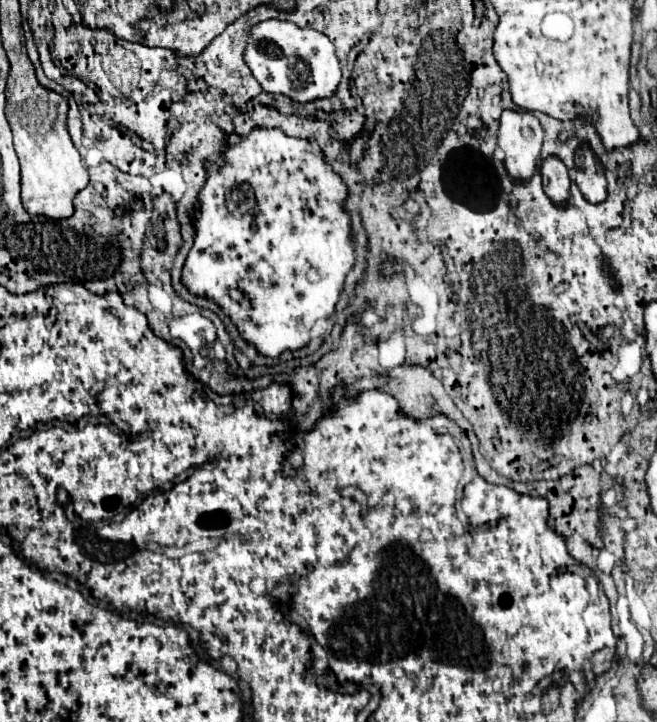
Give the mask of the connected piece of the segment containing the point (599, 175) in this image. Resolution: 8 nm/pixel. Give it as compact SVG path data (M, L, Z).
M578 149L576 151L574 181L576 181L576 185L582 191L586 201L604 203L608 199L604 167L600 165L600 161L588 149Z

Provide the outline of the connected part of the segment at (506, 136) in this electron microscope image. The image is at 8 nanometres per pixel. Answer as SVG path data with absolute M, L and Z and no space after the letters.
M504 111L500 117L498 131L498 147L506 153L506 171L514 179L514 183L528 183L536 173L536 159L542 149L542 127L538 119L528 111Z

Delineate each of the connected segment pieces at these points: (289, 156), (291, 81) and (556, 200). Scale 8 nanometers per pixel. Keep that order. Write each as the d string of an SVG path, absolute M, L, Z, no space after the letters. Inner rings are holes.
M252 129L248 137L236 137L230 135L226 139L226 153L224 153L226 165L220 169L220 173L208 171L208 181L204 185L204 189L200 191L198 199L200 199L200 209L196 213L196 239L194 239L194 247L188 253L188 259L184 263L182 269L182 281L188 285L188 289L192 293L206 293L210 299L214 299L226 315L230 315L230 319L238 325L242 337L252 343L262 355L268 357L278 357L282 351L286 349L300 349L310 341L310 329L312 325L320 319L320 317L330 317L334 313L334 305L340 297L342 291L342 283L348 275L348 271L354 265L354 249L350 243L350 217L346 215L346 211L342 209L342 201L346 199L346 185L342 183L342 179L330 169L330 165L324 163L322 155L316 151L316 145L304 139L292 139L286 137L280 129ZM310 271L318 271L318 275L322 275L322 279L310 279ZM232 291L240 291L250 299L252 309L246 311L238 301L234 301L234 297L230 295Z
M270 19L254 25L244 59L266 93L280 93L296 103L326 99L334 95L342 81L342 67L334 43L310 27L300 29L288 21Z
M548 157L542 163L542 181L544 193L556 207L566 207L566 203L570 203L570 175L558 157Z

